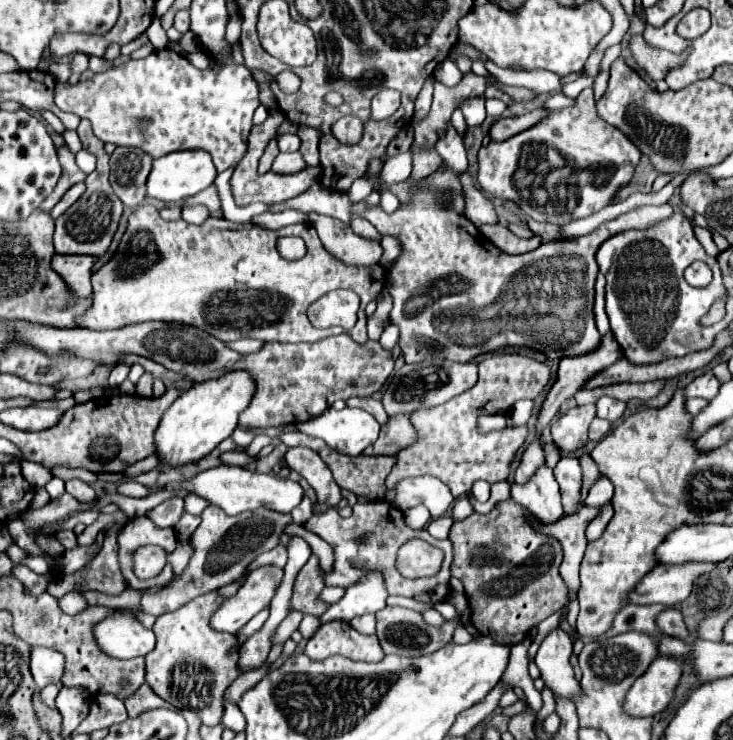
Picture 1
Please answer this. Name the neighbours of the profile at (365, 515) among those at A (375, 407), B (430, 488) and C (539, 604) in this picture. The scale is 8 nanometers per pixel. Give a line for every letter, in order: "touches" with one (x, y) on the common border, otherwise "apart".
A: apart
B: touches (397, 507)
C: touches (453, 548)

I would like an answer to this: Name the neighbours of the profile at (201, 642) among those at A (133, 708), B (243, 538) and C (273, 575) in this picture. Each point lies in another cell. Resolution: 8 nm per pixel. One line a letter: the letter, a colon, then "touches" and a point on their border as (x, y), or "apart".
A: touches (159, 695)
B: touches (187, 601)
C: touches (217, 629)

